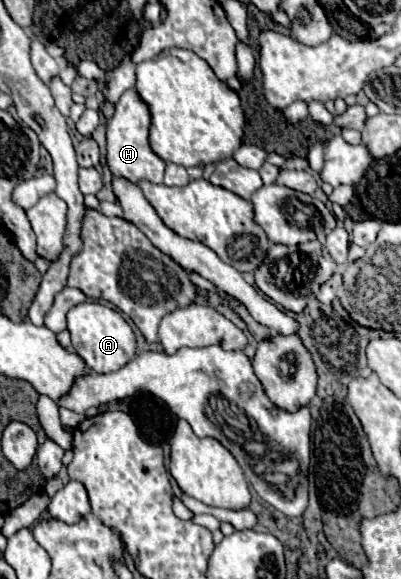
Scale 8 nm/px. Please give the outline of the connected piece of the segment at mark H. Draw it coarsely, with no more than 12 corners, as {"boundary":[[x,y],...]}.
{"boundary":[[128,88],[108,122],[114,176],[160,184],[164,160],[148,142],[150,110]]}

